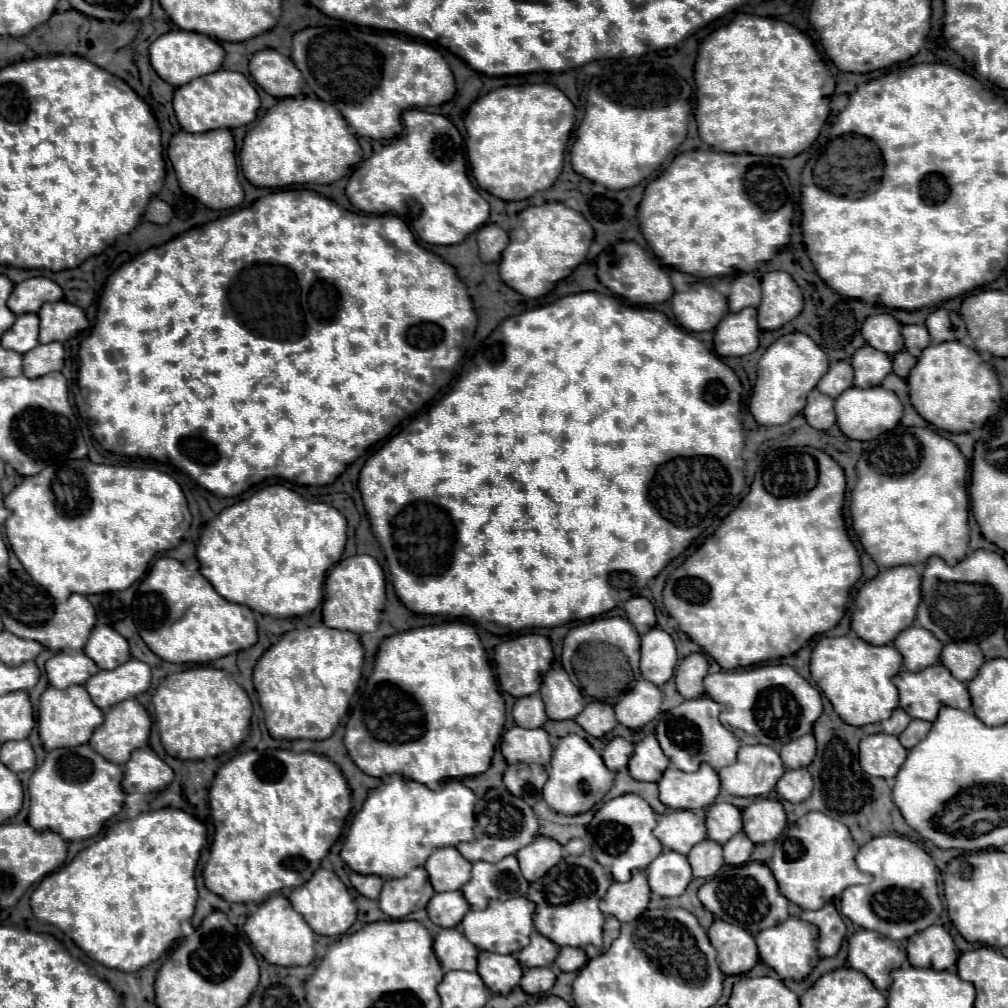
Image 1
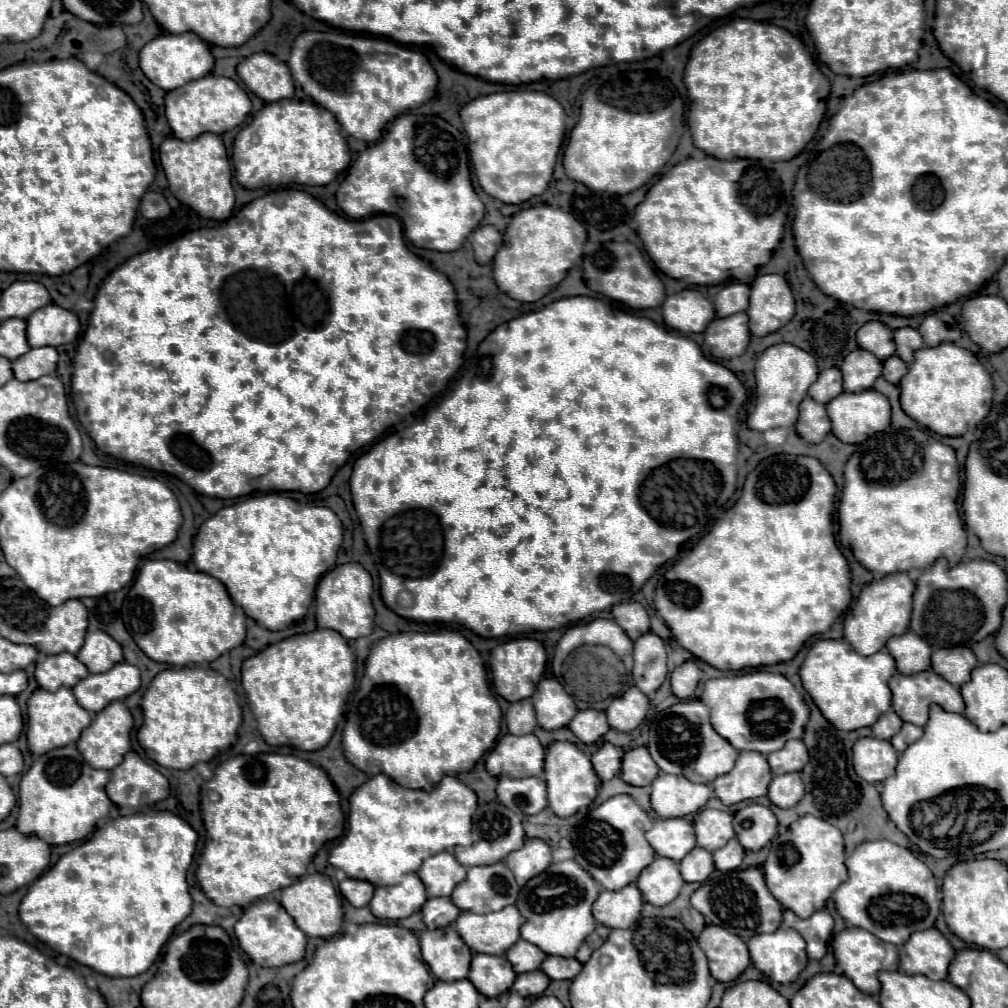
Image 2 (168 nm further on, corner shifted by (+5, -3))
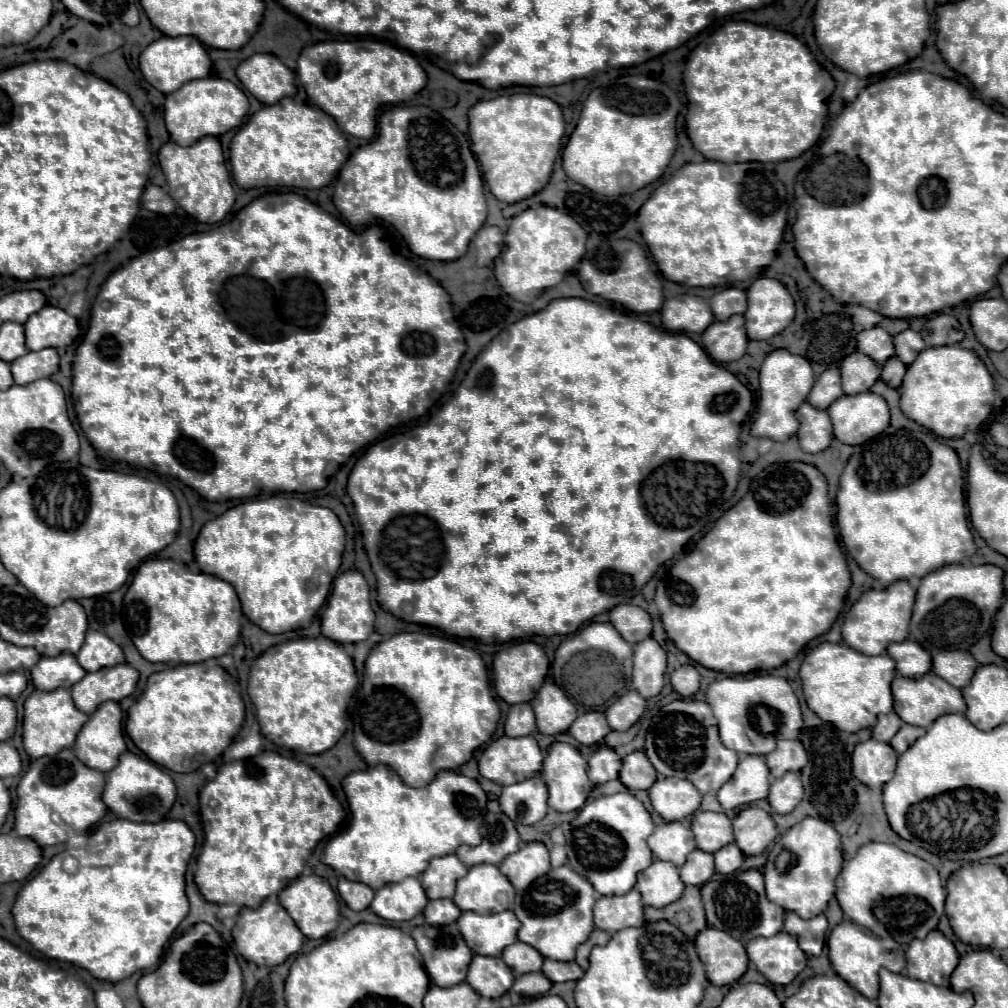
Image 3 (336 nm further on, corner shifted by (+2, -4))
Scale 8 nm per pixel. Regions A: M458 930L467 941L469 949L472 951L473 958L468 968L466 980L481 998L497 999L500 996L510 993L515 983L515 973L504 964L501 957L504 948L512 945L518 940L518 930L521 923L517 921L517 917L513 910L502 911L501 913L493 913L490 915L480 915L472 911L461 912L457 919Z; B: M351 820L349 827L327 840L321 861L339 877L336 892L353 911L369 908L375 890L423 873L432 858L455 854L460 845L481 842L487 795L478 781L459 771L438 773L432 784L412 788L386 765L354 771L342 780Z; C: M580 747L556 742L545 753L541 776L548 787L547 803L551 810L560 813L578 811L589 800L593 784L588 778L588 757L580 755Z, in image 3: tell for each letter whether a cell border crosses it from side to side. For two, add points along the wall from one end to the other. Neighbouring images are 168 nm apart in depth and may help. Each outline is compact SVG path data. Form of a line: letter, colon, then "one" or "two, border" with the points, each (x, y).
A: two, border (473, 954), (487, 955), (500, 956)
B: two, border (340, 876), (342, 875), (349, 880), (364, 882), (374, 890)
C: one

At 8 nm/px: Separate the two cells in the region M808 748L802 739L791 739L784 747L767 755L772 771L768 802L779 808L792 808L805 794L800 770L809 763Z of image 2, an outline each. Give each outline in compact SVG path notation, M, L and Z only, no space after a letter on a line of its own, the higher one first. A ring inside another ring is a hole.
M791 739L784 747L767 755L772 775L785 775L802 770L809 763L808 748L802 739Z
M791 772L785 775L772 775L768 786L768 802L779 808L792 808L801 801L805 787L800 773Z

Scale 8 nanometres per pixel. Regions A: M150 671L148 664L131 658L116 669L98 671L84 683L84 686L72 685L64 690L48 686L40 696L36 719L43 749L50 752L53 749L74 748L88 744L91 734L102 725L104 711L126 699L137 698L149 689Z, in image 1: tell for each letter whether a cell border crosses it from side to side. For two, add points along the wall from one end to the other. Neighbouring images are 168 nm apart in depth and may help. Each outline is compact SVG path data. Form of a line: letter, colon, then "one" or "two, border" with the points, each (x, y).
A: two, border (84, 686), (90, 699), (103, 711)

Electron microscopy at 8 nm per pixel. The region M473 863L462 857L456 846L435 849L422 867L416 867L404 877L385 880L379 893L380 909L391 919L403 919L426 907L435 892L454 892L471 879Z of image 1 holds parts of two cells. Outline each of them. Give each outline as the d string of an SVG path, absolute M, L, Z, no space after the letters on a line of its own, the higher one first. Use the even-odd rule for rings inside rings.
M454 846L435 849L423 866L434 892L454 892L471 879L472 865Z
M422 866L412 869L404 877L385 880L377 900L388 918L403 919L425 908L433 895L433 885Z

